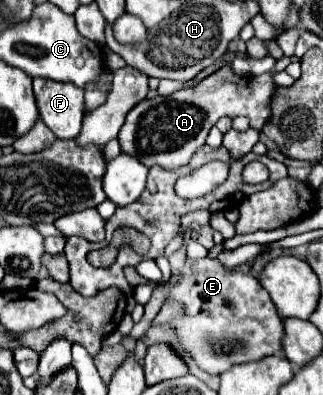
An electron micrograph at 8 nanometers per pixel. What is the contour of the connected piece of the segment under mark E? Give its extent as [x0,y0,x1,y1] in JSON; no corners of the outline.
[165,257,283,375]

